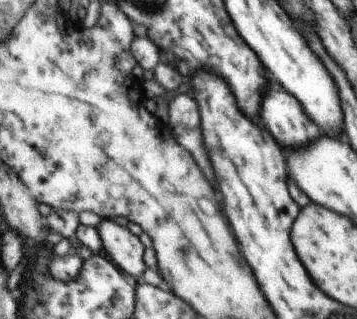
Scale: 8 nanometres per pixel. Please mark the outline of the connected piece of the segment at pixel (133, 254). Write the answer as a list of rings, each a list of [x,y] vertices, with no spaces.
[[[102,219],[97,226],[98,232],[103,240],[104,252],[124,273],[129,273],[136,279],[142,278],[144,270],[146,270],[146,262],[144,262],[144,244],[140,242],[137,234],[120,224],[116,224],[114,219]]]

